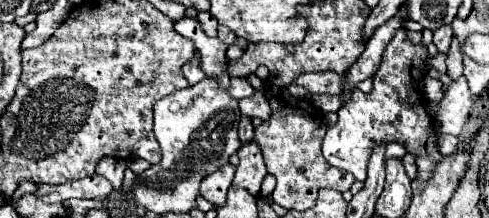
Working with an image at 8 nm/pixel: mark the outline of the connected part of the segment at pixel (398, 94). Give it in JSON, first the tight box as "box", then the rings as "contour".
{"box":[323,30,443,180],"contour":[[[397,30],[395,38],[385,48],[383,62],[373,80],[373,90],[363,94],[359,88],[355,88],[349,102],[345,102],[339,110],[339,122],[327,130],[323,140],[323,156],[329,164],[351,172],[357,180],[366,180],[371,150],[381,142],[399,142],[409,152],[417,154],[419,178],[431,176],[435,164],[441,162],[443,156],[437,150],[437,132],[433,130],[433,122],[425,112],[425,100],[419,88],[425,56],[427,50],[423,44],[411,44],[407,40],[407,30]]]}

